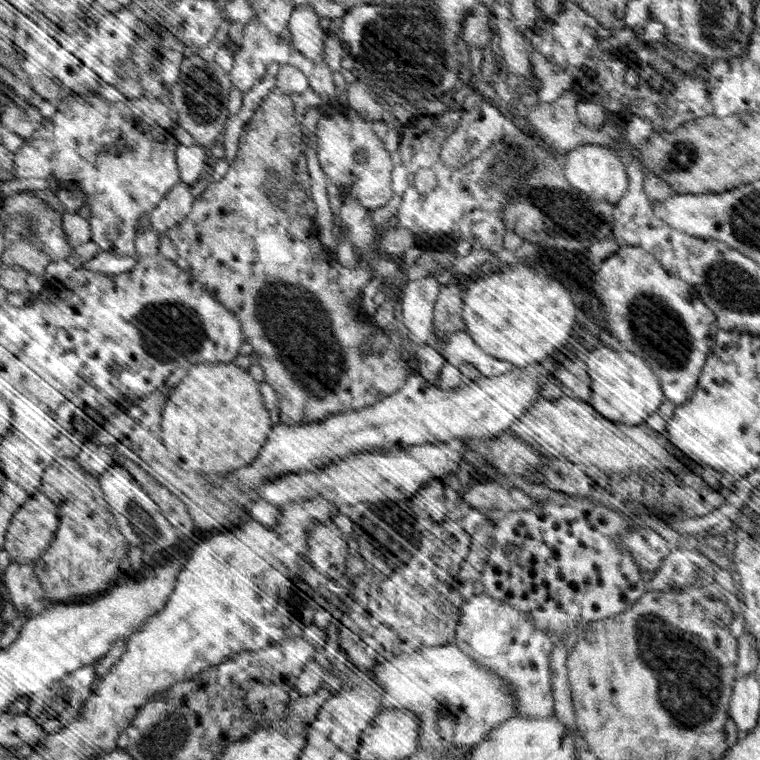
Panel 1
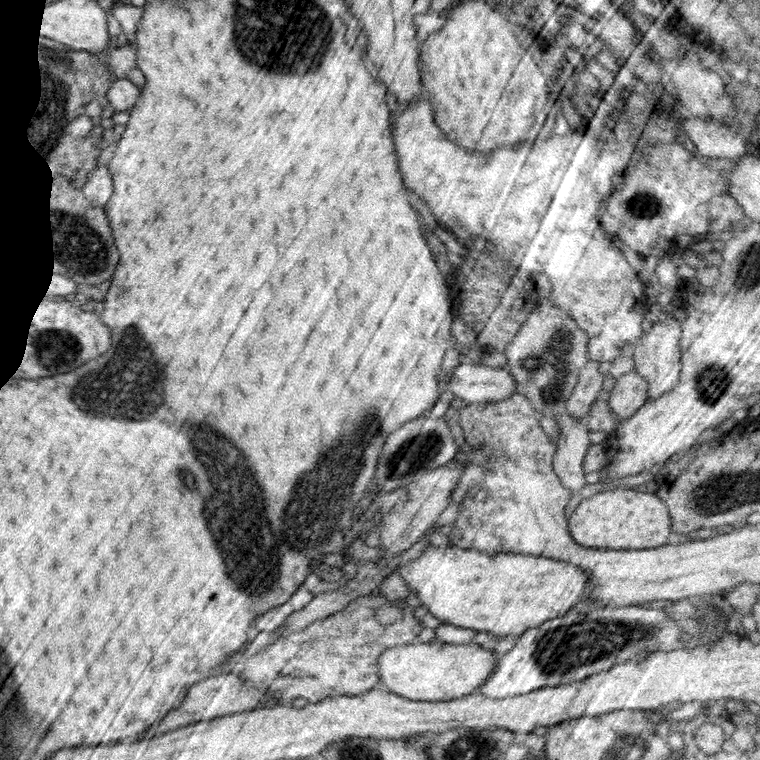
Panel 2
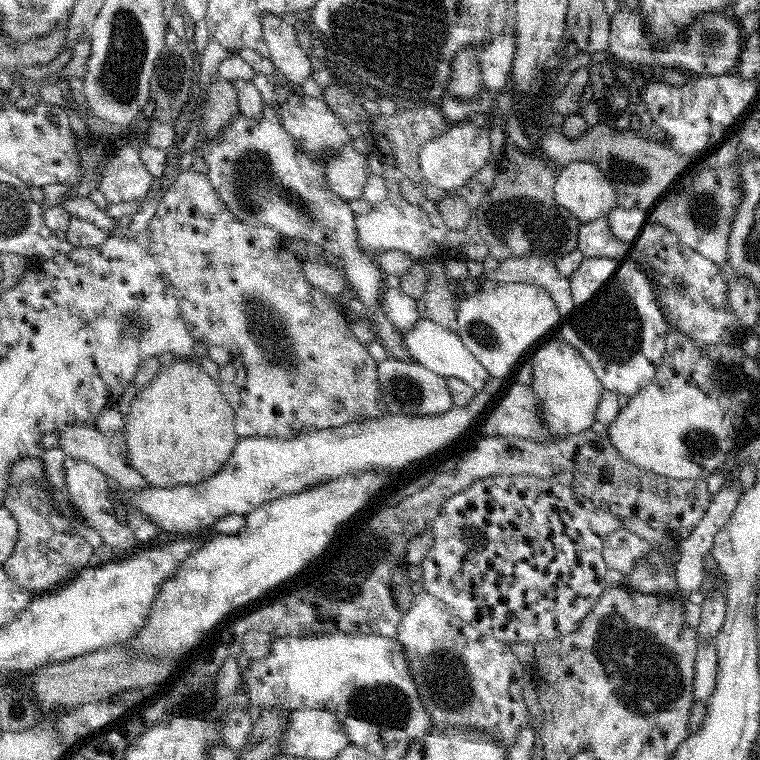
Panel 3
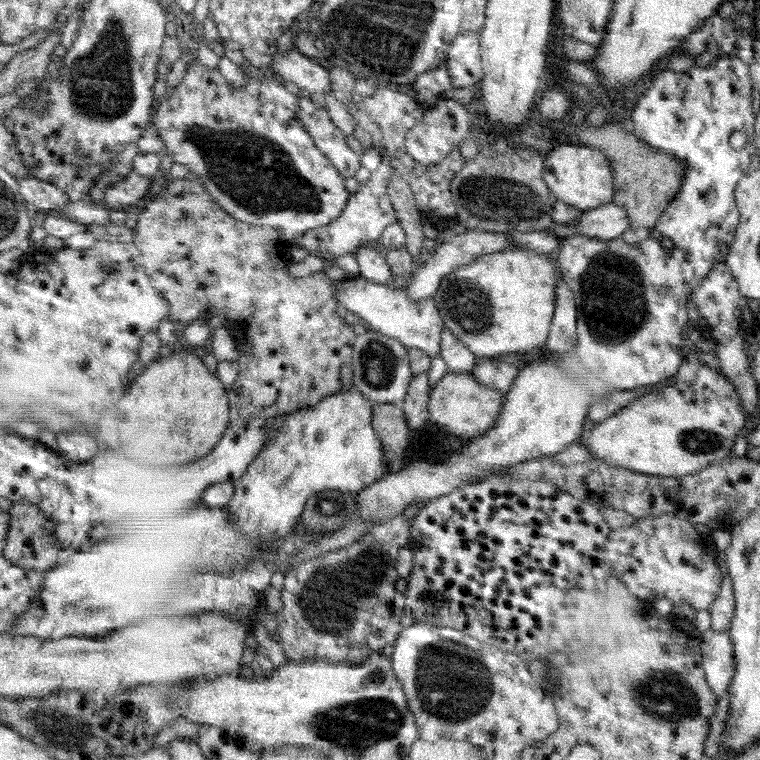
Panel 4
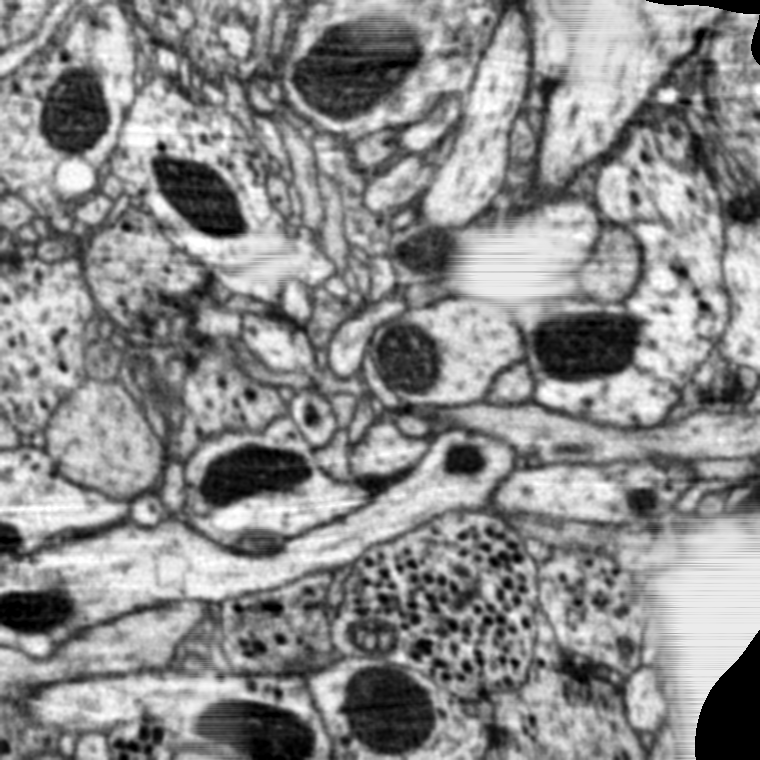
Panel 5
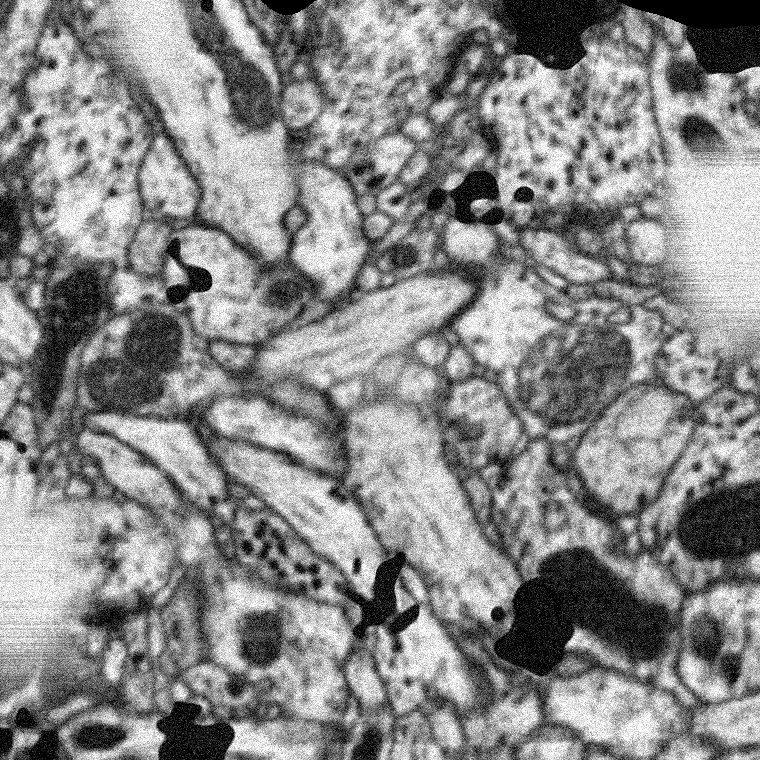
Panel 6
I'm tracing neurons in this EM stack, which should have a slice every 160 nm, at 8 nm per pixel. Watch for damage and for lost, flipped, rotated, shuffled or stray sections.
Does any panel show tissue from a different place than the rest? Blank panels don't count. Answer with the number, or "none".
2

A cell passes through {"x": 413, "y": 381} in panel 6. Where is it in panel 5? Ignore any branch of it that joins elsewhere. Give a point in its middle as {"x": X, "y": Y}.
{"x": 335, "y": 456}

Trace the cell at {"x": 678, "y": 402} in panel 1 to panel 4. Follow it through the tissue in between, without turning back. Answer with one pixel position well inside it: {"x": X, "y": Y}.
{"x": 630, "y": 304}

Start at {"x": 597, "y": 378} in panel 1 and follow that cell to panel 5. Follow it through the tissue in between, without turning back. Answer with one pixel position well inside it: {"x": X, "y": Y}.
{"x": 36, "y": 603}

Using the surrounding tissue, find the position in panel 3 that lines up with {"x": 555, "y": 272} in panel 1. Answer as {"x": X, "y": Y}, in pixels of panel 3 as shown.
{"x": 539, "y": 289}

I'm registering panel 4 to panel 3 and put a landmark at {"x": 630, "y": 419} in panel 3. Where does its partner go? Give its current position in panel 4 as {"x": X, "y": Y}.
{"x": 638, "y": 420}

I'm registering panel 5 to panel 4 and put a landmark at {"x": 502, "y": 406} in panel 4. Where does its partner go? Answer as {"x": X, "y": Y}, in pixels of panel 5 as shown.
{"x": 441, "y": 450}

